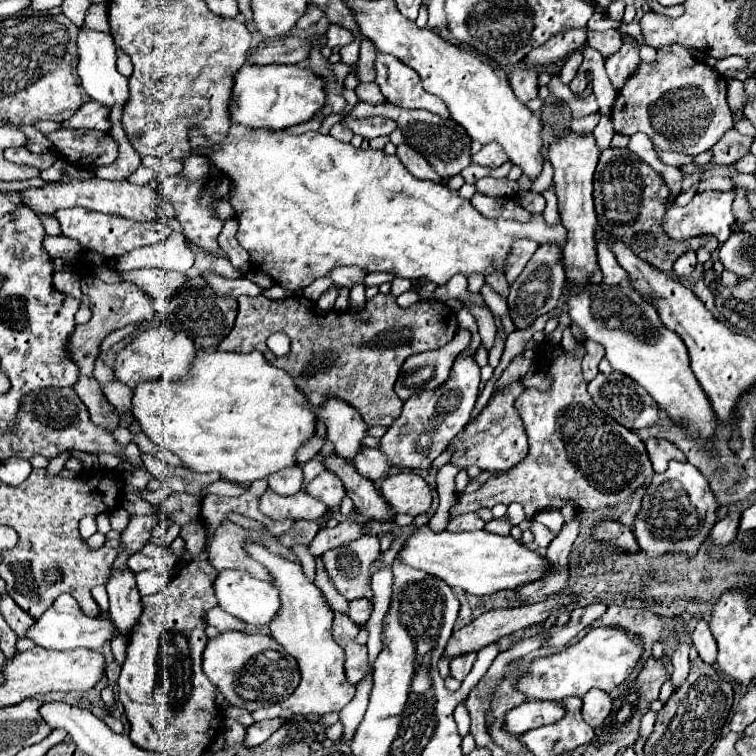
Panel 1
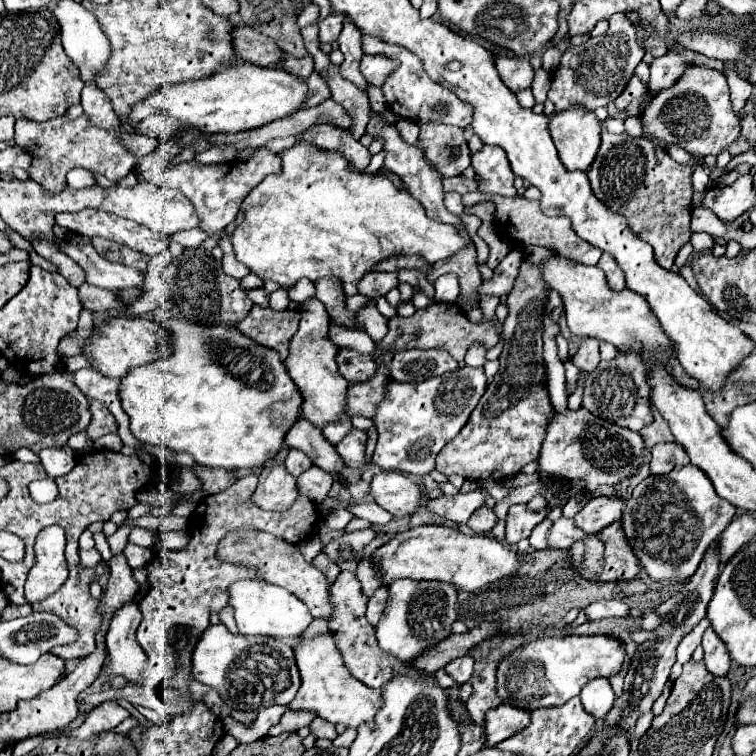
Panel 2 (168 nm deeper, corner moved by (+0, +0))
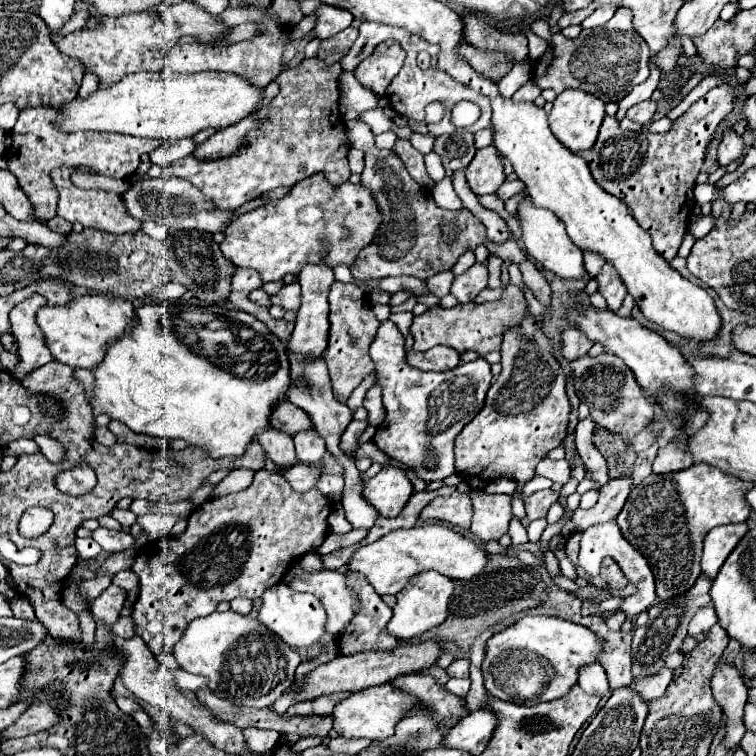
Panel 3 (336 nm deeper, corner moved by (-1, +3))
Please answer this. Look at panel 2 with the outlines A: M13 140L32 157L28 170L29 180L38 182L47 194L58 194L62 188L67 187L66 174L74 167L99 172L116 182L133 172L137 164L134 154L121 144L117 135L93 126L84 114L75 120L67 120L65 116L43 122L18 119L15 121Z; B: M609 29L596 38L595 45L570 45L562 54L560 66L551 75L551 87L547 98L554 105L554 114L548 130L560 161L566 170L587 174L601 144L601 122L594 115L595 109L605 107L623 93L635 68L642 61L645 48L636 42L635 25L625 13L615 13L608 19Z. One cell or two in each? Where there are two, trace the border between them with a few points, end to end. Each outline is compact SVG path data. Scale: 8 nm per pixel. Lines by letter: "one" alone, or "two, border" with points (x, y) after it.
A: one
B: two, border (593, 112), (585, 107), (577, 106), (554, 114)

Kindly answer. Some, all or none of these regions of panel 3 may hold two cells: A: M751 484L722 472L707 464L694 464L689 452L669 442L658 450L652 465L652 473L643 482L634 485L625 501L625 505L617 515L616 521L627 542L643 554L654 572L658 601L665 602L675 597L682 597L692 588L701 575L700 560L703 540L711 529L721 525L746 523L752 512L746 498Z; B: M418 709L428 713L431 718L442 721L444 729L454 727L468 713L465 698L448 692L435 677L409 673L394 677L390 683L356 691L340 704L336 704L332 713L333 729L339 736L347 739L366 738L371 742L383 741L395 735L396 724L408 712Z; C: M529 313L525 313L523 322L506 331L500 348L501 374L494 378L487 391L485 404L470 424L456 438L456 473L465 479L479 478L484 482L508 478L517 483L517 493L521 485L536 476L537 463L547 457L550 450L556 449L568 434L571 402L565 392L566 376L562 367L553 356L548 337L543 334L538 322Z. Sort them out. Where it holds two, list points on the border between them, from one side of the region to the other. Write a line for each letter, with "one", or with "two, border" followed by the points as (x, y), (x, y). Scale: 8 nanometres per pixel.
A: two, border (694, 464), (678, 471), (652, 473)
B: two, border (389, 683), (425, 701), (434, 709), (437, 718)
C: one

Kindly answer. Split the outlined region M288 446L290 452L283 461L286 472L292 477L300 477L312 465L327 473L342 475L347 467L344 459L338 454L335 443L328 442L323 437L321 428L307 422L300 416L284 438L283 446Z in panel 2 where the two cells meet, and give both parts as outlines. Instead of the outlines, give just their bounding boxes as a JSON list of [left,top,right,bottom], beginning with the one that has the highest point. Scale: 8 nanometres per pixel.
[[283,416,347,475],[283,448,313,478]]

